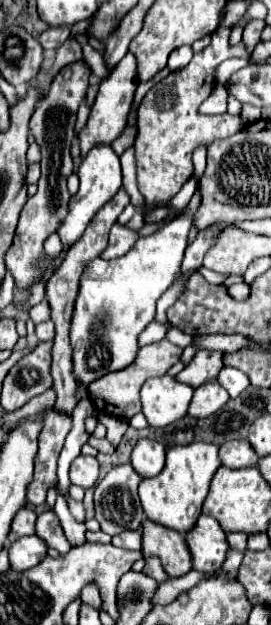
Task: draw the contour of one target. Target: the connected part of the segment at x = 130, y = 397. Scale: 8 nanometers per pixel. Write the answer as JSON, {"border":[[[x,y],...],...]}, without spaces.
{"border":[[[168,340],[144,346],[144,348],[140,348],[136,360],[128,368],[124,368],[122,372],[110,372],[110,374],[94,380],[88,386],[88,396],[94,402],[98,412],[106,412],[106,414],[130,420],[134,414],[140,412],[140,388],[142,388],[142,384],[152,376],[166,374],[180,360],[180,354],[182,354],[182,348],[170,344]]]}

